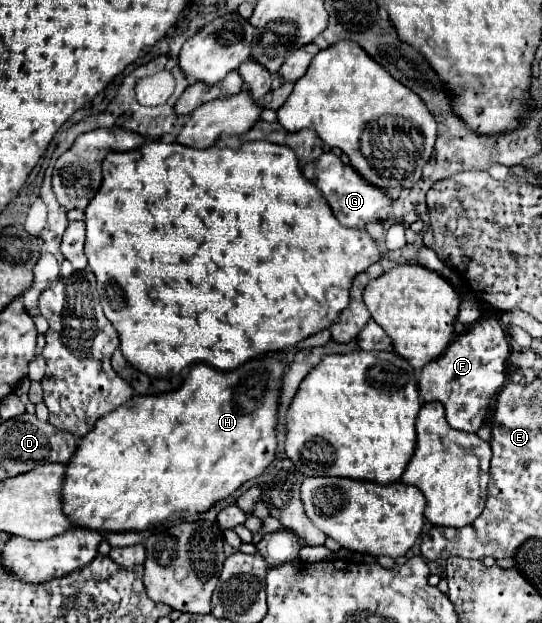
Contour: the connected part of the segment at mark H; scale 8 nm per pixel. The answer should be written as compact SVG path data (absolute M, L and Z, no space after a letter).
M270 353L264 357L252 359L234 371L216 371L204 363L198 363L190 369L188 379L184 381L184 385L180 389L176 389L172 393L164 393L164 395L136 395L130 401L126 401L124 405L120 405L118 409L114 409L114 413L108 413L106 417L98 419L94 429L78 441L74 457L70 459L70 463L66 467L66 477L62 481L62 513L70 519L72 525L82 527L82 529L92 529L98 533L146 531L150 525L166 521L166 519L180 519L186 515L196 515L196 513L208 511L218 501L224 501L226 497L230 497L242 483L258 477L274 461L278 389L282 383L282 373L286 369L282 357L284 357L284 353Z

